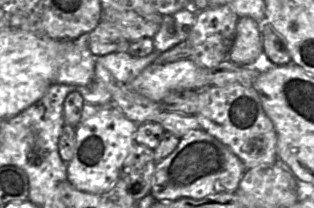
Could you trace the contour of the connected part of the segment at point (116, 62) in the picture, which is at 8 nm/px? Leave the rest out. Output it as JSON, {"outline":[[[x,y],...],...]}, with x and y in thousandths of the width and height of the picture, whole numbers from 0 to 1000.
{"outline":[[[490,245],[462,274],[433,279],[414,269],[404,250],[366,250],[306,274],[306,293],[318,293],[373,394],[408,409],[468,317],[487,303],[506,264],[510,255]]]}

